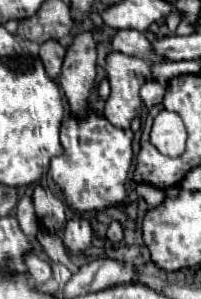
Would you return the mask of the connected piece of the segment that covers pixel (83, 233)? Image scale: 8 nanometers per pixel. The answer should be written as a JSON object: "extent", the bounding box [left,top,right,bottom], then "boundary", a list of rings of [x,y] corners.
{"extent":[65,219,93,253],"boundary":[[[71,219],[65,225],[65,247],[71,253],[81,253],[91,245],[93,235],[93,227],[87,219]]]}

